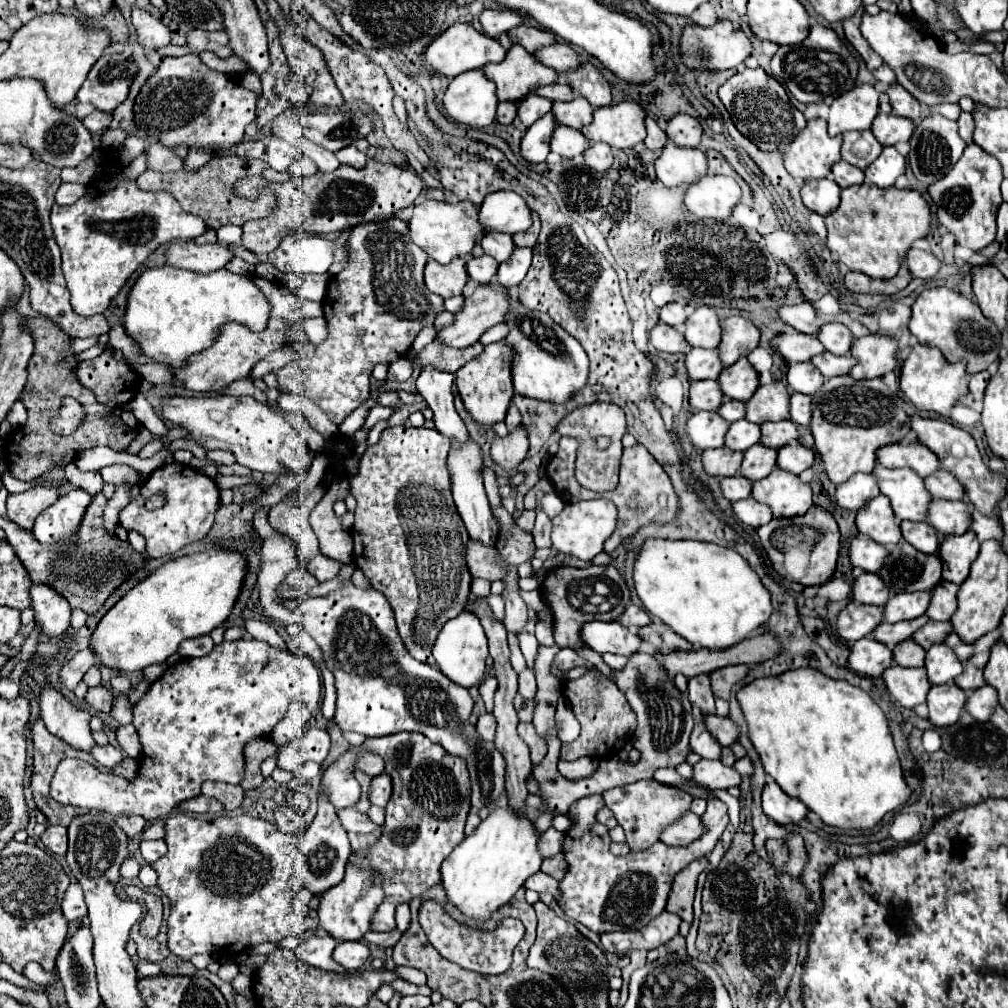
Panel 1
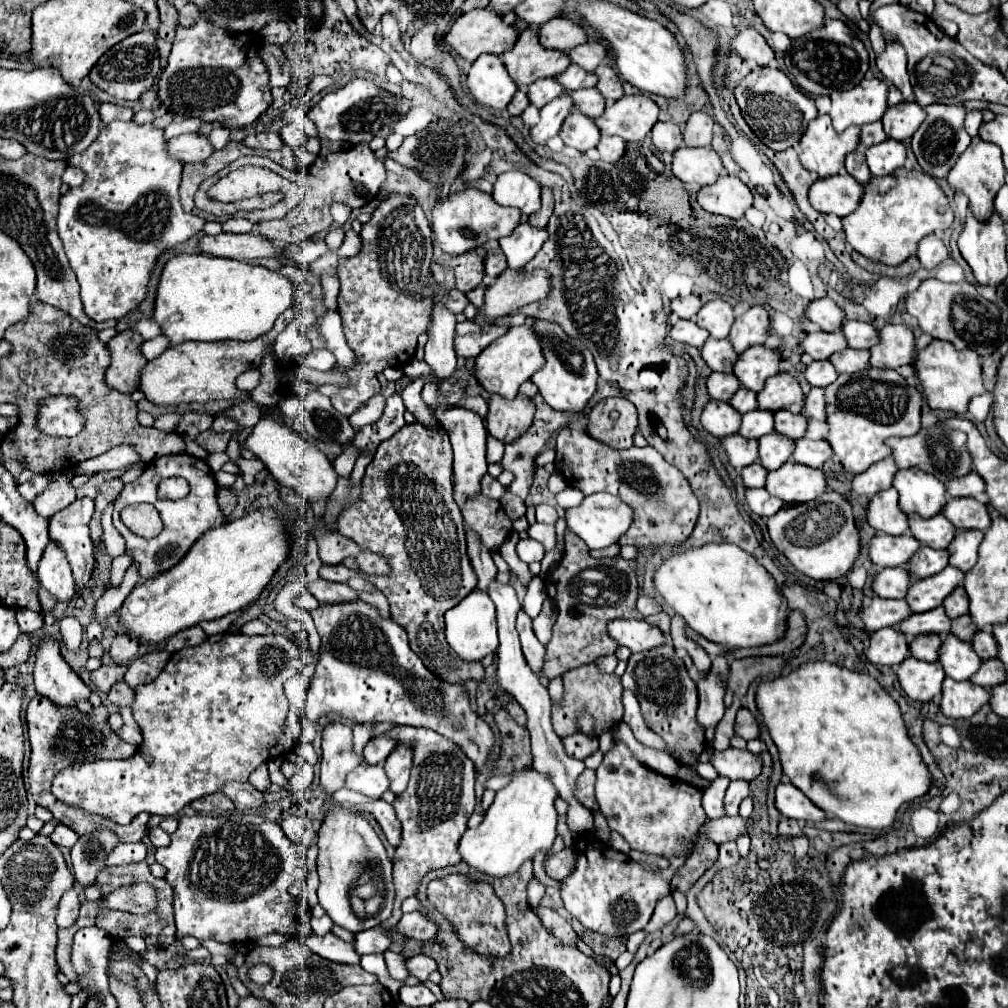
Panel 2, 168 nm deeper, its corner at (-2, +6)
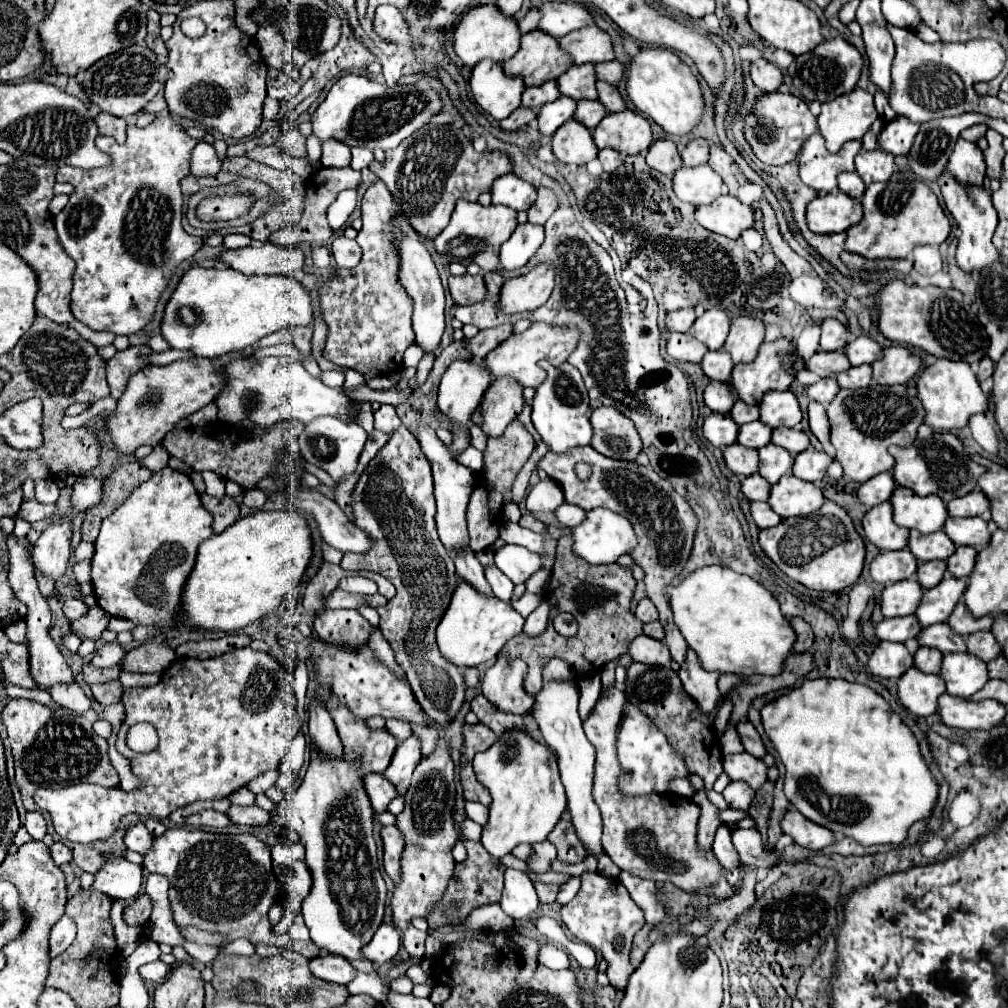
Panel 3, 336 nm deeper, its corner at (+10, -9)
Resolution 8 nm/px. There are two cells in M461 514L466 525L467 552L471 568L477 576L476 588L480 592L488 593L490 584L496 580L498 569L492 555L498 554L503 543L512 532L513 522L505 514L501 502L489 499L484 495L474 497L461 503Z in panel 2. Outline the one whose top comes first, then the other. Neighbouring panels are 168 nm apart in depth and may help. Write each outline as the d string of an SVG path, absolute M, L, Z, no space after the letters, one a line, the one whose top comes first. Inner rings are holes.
M484 495L461 503L466 528L476 533L480 545L490 554L498 554L512 532L513 522L505 514L501 502Z
M466 528L467 552L471 562L471 568L477 576L476 588L480 592L488 593L490 584L496 580L498 569L485 548L480 545L476 533Z

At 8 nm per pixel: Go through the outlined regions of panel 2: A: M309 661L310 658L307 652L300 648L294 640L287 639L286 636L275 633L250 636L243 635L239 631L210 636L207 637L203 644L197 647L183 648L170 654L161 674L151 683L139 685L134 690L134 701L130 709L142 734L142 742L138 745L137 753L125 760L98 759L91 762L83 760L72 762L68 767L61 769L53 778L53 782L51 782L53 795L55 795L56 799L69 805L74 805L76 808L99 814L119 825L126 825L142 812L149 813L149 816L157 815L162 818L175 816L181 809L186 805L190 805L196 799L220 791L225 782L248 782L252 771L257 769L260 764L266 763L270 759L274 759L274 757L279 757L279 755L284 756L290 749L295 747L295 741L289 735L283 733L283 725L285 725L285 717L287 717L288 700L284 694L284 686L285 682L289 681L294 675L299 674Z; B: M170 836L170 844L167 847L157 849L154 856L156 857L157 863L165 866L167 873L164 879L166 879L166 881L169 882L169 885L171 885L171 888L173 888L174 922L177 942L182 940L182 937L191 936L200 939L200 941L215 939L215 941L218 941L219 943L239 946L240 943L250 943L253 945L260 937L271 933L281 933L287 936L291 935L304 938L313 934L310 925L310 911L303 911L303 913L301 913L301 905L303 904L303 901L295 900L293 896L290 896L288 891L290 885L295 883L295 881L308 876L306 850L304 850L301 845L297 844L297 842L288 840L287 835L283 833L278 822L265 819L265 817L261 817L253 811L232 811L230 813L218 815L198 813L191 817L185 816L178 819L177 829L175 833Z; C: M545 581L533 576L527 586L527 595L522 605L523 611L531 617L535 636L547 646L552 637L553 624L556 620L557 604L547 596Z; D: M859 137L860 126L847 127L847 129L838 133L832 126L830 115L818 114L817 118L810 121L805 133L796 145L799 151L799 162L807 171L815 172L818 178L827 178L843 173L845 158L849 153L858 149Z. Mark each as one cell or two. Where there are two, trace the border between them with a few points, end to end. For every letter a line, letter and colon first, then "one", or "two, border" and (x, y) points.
A: one
B: one
C: two, border (547, 596), (542, 602), (536, 617), (532, 620)
D: one

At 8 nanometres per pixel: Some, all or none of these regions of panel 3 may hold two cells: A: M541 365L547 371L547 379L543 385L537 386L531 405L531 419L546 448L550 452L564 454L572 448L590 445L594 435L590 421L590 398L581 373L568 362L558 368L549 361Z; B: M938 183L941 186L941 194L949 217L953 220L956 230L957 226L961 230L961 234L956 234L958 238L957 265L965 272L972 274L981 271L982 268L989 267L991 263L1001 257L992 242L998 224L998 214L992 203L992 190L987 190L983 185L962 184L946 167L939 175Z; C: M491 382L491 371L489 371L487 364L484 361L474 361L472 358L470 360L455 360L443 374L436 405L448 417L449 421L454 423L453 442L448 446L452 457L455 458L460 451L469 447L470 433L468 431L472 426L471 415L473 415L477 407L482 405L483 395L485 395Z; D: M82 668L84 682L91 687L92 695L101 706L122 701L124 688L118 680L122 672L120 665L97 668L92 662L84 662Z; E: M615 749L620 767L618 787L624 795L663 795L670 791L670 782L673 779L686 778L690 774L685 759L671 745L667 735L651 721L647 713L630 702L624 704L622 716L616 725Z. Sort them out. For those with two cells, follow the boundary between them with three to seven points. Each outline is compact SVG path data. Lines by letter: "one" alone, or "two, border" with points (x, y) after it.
A: one
B: one
C: one
D: two, border (117, 680), (99, 681), (90, 686)
E: one

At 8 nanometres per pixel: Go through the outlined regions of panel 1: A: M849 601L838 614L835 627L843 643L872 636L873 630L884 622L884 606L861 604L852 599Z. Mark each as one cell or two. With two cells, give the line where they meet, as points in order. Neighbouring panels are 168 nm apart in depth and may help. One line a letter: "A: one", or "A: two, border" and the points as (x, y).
A: one

